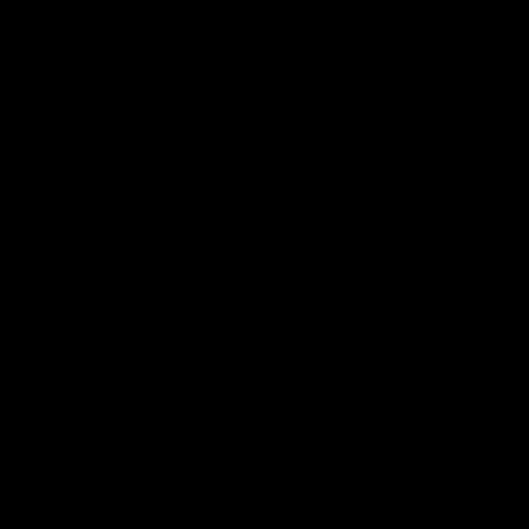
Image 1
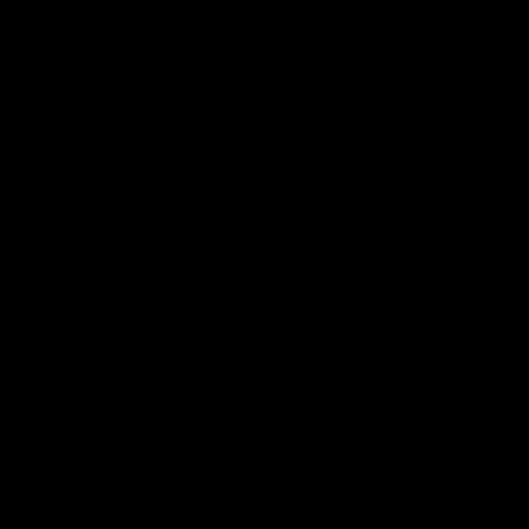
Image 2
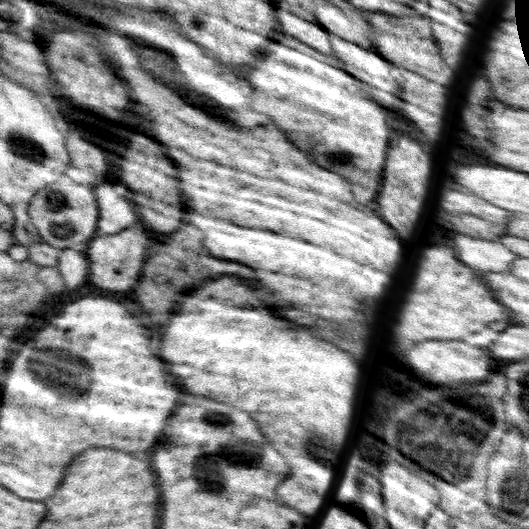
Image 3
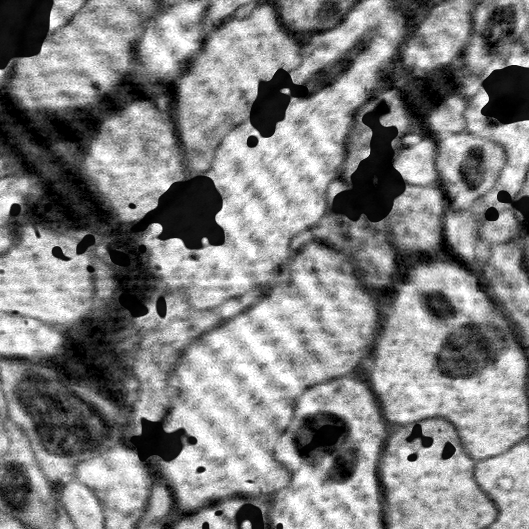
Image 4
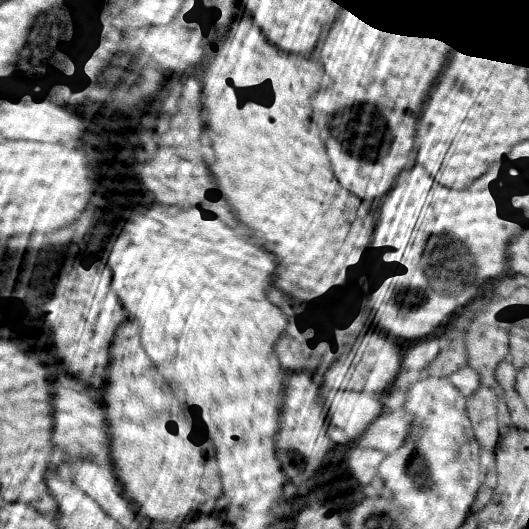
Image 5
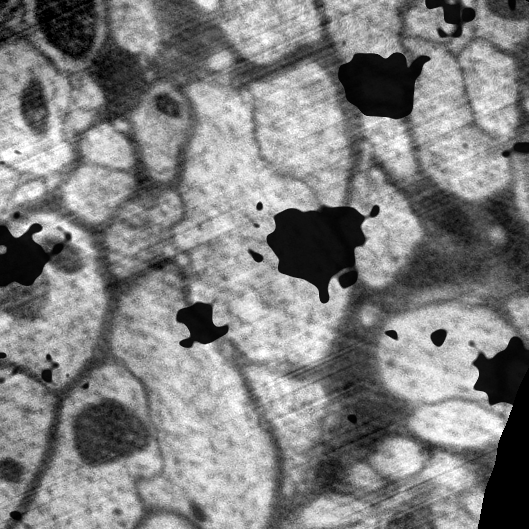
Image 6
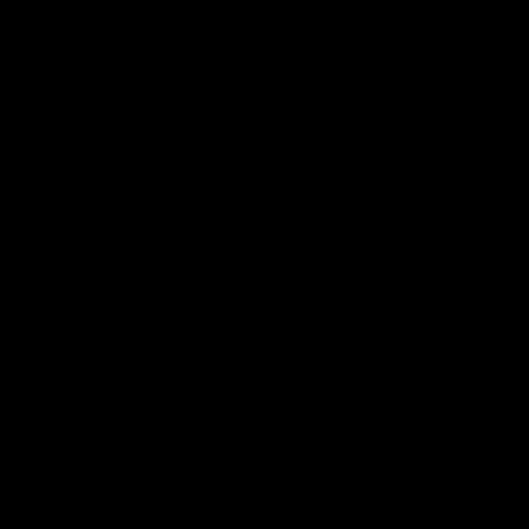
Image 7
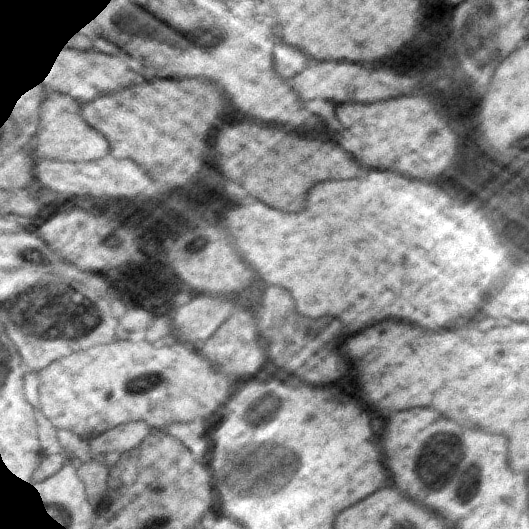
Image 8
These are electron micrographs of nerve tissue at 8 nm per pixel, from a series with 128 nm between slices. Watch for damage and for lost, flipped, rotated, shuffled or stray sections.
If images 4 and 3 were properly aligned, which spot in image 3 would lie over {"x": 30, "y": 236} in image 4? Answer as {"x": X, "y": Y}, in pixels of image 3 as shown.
{"x": 458, "y": 252}

